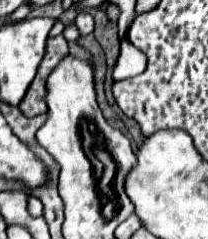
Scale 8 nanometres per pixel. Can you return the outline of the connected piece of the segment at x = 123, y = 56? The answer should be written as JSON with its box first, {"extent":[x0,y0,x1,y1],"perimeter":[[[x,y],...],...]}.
{"extent":[114,38,146,80],"perimeter":[[[126,38],[120,40],[120,56],[114,66],[114,80],[124,80],[138,76],[146,70],[146,54],[134,48]]]}

